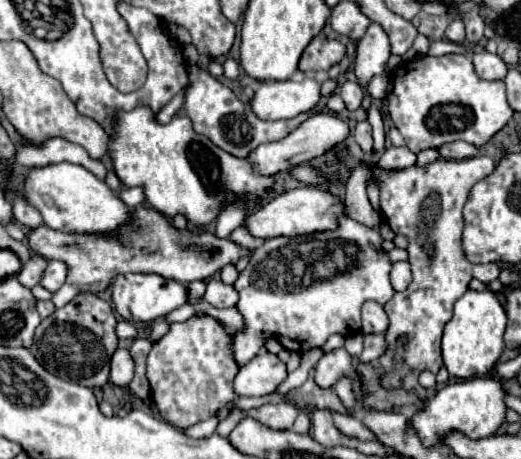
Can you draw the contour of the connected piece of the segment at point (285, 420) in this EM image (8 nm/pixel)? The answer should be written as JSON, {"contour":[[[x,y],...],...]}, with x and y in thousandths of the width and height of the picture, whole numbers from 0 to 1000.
{"contour":[[[536,878],[536,882],[501,882],[497,891],[482,891],[474,904],[505,922],[509,930],[536,939],[536,935],[559,935],[574,895],[555,878]]]}

